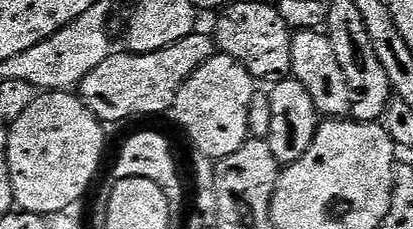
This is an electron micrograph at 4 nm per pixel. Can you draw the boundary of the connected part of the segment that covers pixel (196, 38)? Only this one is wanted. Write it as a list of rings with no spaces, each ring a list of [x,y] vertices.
[[[193,32],[187,38],[154,52],[114,51],[79,86],[81,101],[96,114],[98,120],[109,126],[132,116],[168,113],[187,78],[191,78],[199,66],[215,55],[214,37],[204,36],[203,32]]]

